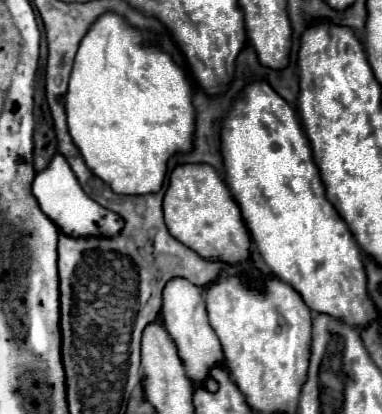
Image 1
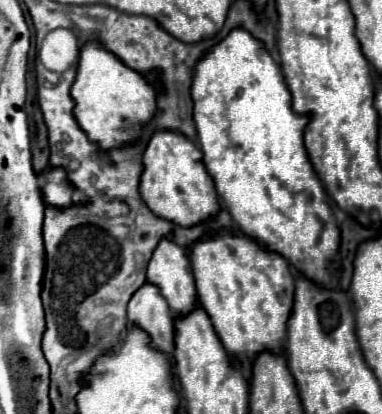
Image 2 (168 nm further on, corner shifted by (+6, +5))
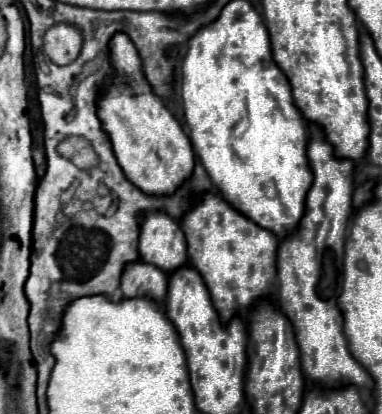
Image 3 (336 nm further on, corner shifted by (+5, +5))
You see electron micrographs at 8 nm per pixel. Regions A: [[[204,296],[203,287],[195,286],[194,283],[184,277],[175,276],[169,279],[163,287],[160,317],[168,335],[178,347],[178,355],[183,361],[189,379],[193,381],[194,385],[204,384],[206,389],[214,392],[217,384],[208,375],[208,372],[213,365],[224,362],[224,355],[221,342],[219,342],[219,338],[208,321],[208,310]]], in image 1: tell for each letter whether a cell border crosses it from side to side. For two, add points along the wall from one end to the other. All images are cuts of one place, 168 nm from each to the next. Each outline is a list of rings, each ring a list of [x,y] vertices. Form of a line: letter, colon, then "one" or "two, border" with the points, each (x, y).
A: one

